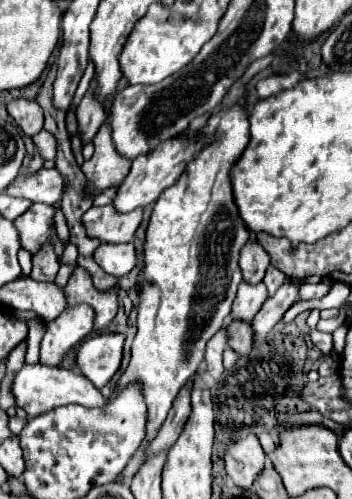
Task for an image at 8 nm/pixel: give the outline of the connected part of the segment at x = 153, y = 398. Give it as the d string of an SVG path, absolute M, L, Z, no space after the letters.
M235 105L233 109L213 115L207 121L207 125L211 127L211 131L223 131L223 133L219 133L219 139L215 139L215 143L211 143L207 151L201 151L195 157L195 163L187 165L187 171L177 179L175 185L163 191L163 195L157 199L153 207L153 215L145 235L145 269L141 273L143 283L139 287L139 315L137 315L139 329L131 345L129 367L117 381L109 401L111 399L115 401L115 395L119 395L127 385L131 383L139 385L147 405L147 423L145 423L145 439L141 447L133 453L123 473L115 479L119 483L123 483L125 479L133 479L133 475L145 463L147 447L151 439L157 437L159 427L165 421L175 395L203 361L207 341L217 333L217 329L225 325L241 281L239 251L249 241L251 231L247 231L247 225L243 223L239 209L235 205L229 173L233 165L239 161L241 151L249 143L249 121L247 121L245 109L241 105Z

